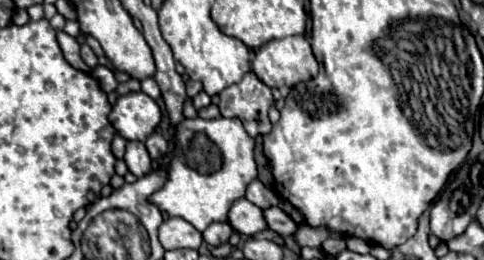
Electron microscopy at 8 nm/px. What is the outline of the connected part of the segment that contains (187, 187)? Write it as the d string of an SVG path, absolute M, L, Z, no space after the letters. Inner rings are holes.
M201 117L185 119L177 127L177 153L171 161L167 183L161 191L153 193L149 201L159 205L159 209L169 213L169 217L183 217L197 231L205 231L207 225L213 221L227 221L227 211L229 211L231 203L235 199L243 197L247 183L253 181L255 177L257 177L257 167L255 167L255 159L253 159L253 139L247 135L247 131L243 129L239 119L225 119L225 117L211 119L211 121L205 121ZM195 133L207 135L221 151L223 163L221 163L219 171L203 175L187 165L185 153L181 149L189 149Z

